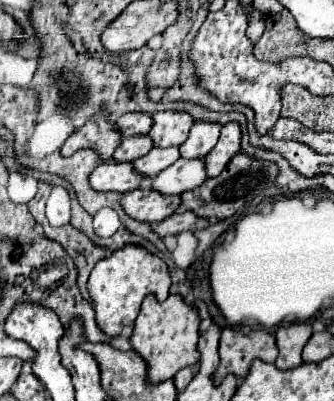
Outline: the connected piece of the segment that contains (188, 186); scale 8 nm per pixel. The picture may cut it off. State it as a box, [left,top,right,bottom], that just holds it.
[152,158,206,196]

